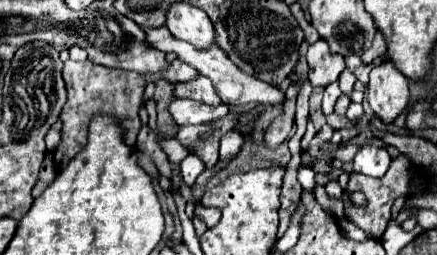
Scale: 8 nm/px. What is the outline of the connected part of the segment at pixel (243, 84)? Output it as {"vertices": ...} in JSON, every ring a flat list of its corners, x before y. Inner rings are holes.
{"vertices":[[162,26,162,28,152,28,152,30,146,30,146,38,150,44,158,46,158,50,162,52,176,52,180,60,188,62,190,66,194,66,202,76,210,78,218,96,222,98,222,102,226,106,240,106,240,104,250,104,250,102,256,102,256,104,262,104,262,106,278,106,282,108,286,104,286,94,278,88,278,86,270,86,268,82,262,82,250,74,246,74,244,70,240,70,226,54,224,50,220,50,218,46,212,46,212,50,196,50,194,46,188,46,188,42,180,42,176,38,172,38,172,34,168,34,168,28]]}

